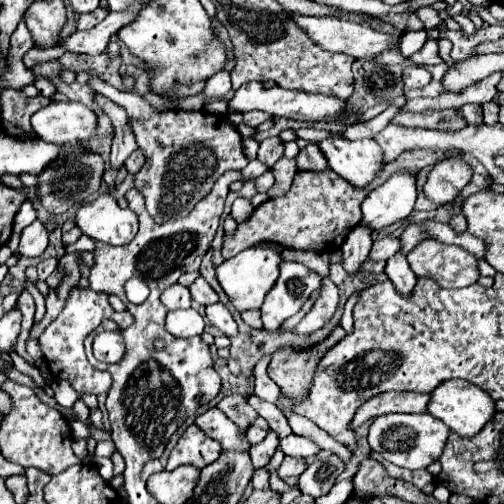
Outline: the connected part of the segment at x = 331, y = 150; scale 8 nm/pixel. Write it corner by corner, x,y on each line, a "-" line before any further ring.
340,136
318,142
330,168
356,188
366,188
384,168
384,150
374,140
342,140

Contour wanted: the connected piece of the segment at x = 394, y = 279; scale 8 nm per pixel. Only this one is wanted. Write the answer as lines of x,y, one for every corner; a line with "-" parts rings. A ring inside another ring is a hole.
402,252
392,256
392,260
388,260
386,276
390,278
390,282
394,284
394,288
400,296
404,296
404,298
412,296
412,290
416,286
418,276
412,272
412,268
410,268
410,264

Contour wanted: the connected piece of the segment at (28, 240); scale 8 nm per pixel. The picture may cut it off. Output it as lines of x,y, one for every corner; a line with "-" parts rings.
34,220
30,226
22,230
20,246
18,246
20,256
28,256
28,258
42,256
46,246
48,246
48,230
40,220

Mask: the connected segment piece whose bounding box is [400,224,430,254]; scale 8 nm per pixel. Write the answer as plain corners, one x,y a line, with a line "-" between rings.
410,224
406,230
404,230
404,234
400,236
402,240
404,240
404,254
408,254
412,248
416,248
420,242
424,242
424,240
428,240
430,236
428,236
428,232
422,228
422,226
418,226
418,224

